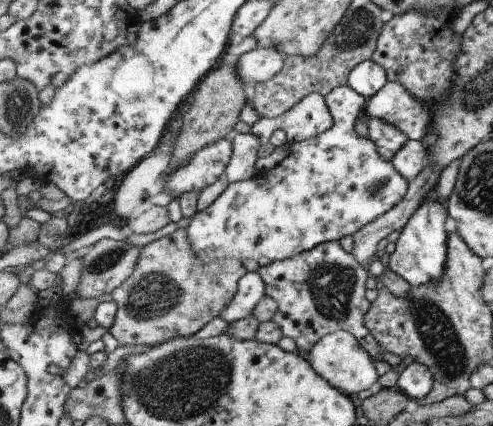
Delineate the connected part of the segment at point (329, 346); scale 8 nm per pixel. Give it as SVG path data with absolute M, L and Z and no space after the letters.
M342 330L323 337L322 341L314 345L313 349L309 351L306 359L334 387L344 391L344 393L360 393L368 387L372 387L380 379L380 375L378 375L378 371L376 371L376 367L374 367L368 354L353 333Z

